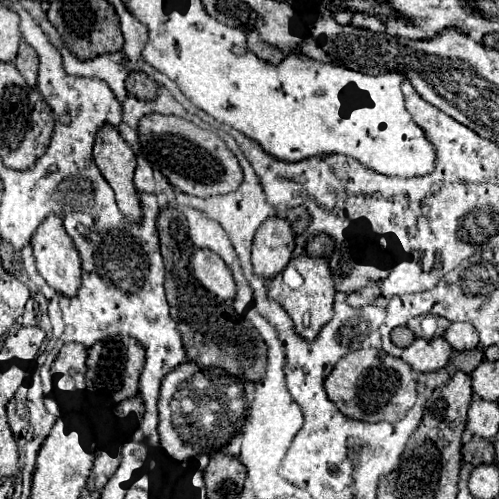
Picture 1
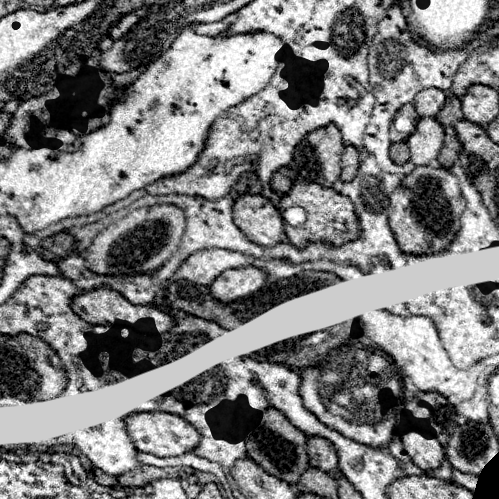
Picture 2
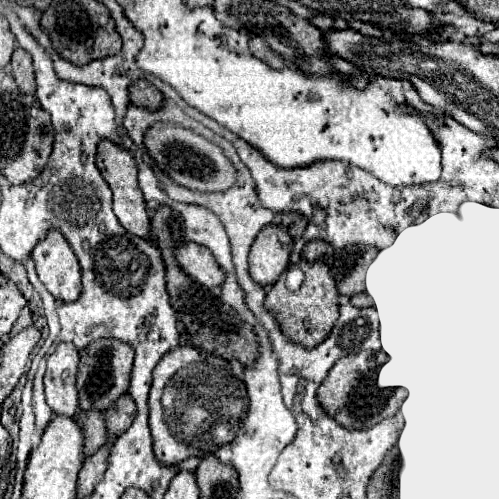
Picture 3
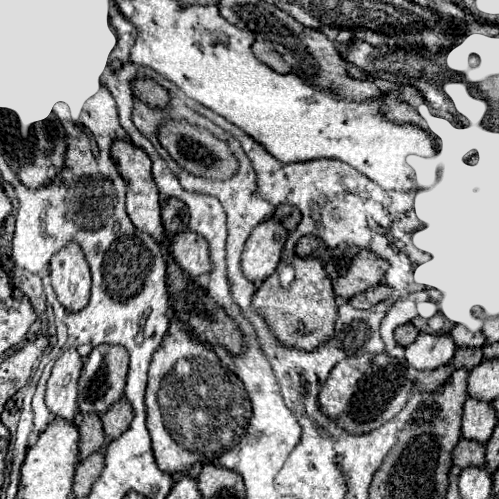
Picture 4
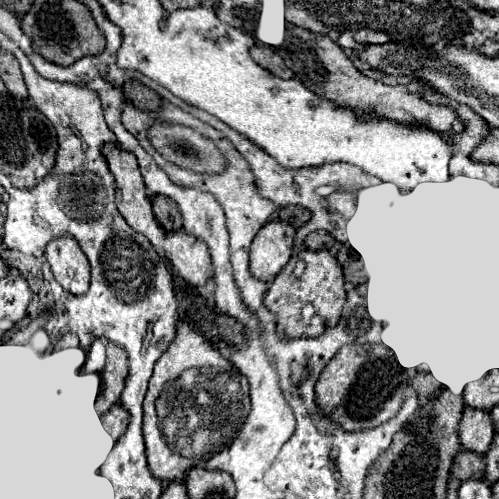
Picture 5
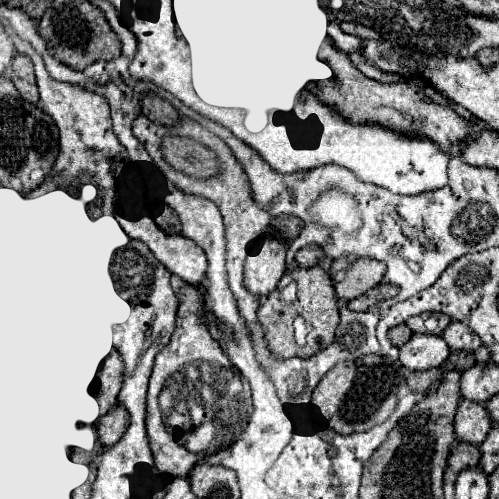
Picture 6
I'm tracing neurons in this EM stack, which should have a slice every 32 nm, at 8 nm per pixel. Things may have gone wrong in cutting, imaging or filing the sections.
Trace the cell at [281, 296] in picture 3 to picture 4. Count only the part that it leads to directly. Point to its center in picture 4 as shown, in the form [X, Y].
[312, 301]

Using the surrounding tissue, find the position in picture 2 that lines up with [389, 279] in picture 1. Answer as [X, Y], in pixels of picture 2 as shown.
[346, 134]

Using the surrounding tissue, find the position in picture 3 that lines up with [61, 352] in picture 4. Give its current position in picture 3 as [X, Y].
[55, 345]

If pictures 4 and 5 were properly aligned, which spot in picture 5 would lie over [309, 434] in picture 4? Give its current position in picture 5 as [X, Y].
[304, 426]

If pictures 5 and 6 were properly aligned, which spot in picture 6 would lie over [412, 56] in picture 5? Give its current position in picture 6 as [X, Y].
[405, 57]

